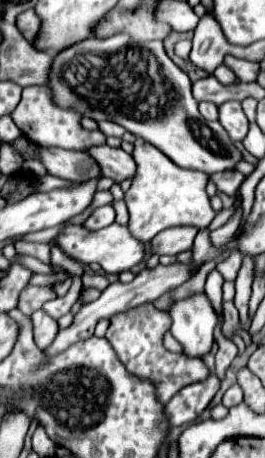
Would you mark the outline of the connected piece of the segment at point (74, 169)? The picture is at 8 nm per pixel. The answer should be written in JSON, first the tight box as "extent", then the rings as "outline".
{"extent":[41,148,101,182],"outline":[[[41,148],[41,160],[47,166],[51,176],[87,182],[101,178],[101,166],[93,160],[91,154],[81,150],[63,150],[63,148]]]}

